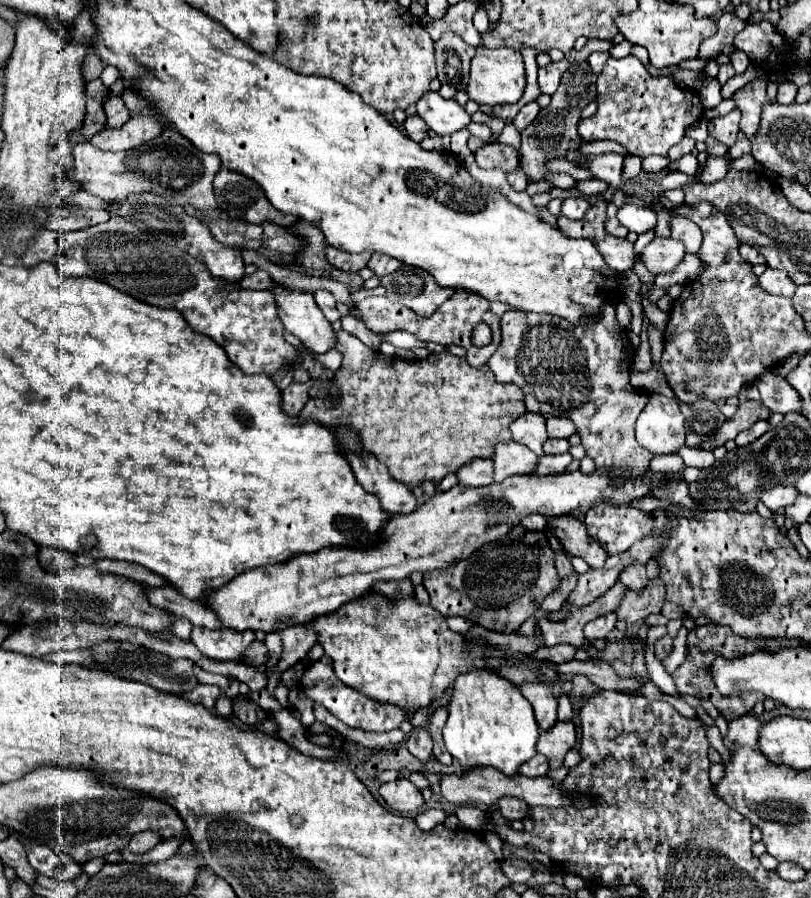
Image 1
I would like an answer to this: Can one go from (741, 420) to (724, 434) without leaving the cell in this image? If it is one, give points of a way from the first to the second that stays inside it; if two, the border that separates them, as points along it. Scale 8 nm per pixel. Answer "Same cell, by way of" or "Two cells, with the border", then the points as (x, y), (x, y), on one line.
Same cell, by way of (732, 427)

